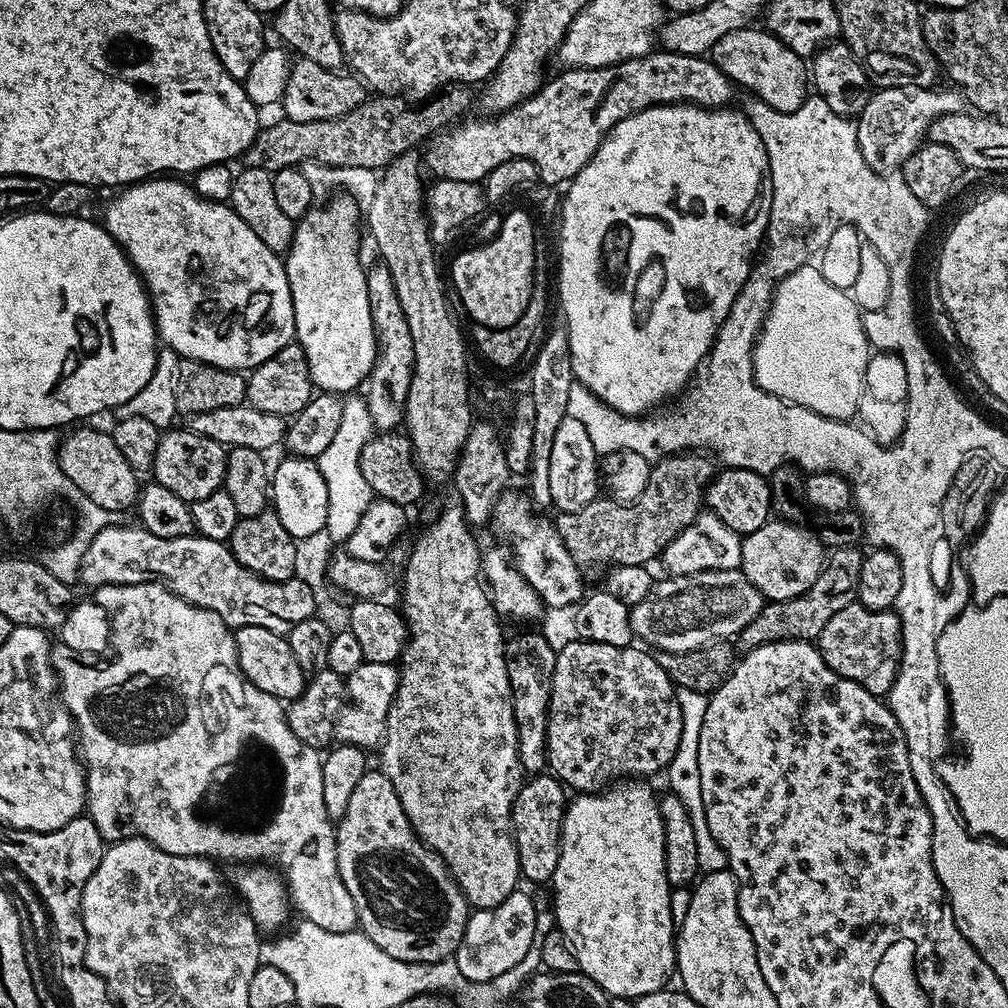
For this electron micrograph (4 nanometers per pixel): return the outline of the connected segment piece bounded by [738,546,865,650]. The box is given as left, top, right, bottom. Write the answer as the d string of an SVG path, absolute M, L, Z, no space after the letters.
M859 547L834 548L824 561L824 568L818 574L814 586L798 598L786 598L785 600L773 600L765 603L764 609L741 630L738 643L741 649L751 650L763 644L773 644L779 640L806 640L815 641L822 634L822 626L838 614L838 610L846 610L856 600L858 590L858 578L862 574L862 562L865 558Z

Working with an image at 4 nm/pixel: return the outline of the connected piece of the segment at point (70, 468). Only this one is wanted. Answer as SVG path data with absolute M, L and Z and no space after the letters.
M76 426L71 429L68 437L61 439L58 444L60 465L66 478L77 488L94 506L102 506L102 510L119 514L135 505L142 487L138 473L122 458L118 446L114 446L111 431L99 432L96 428Z

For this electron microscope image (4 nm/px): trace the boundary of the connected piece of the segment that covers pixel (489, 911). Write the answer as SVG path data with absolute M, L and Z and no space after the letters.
M517 890L493 908L478 908L469 915L455 959L459 973L470 983L484 983L513 969L530 951L535 936L535 902L531 895Z

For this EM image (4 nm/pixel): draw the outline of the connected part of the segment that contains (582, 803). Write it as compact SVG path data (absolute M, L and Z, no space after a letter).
M628 778L623 782L613 783L603 790L586 792L577 795L577 800L564 809L564 821L560 831L560 857L550 881L550 899L554 905L555 927L570 942L576 955L576 967L584 975L589 976L609 997L623 996L635 998L654 994L665 987L668 975L673 975L676 967L676 932L670 914L670 894L672 888L666 874L666 838L662 826L662 814L657 793L647 788L645 781L640 778Z

